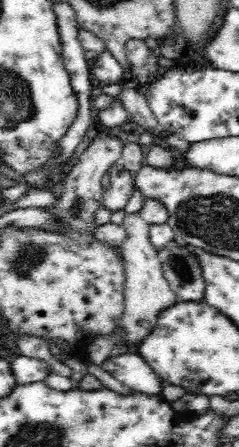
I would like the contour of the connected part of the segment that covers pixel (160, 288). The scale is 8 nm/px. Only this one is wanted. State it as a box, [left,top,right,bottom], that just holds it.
[87,212,183,366]

